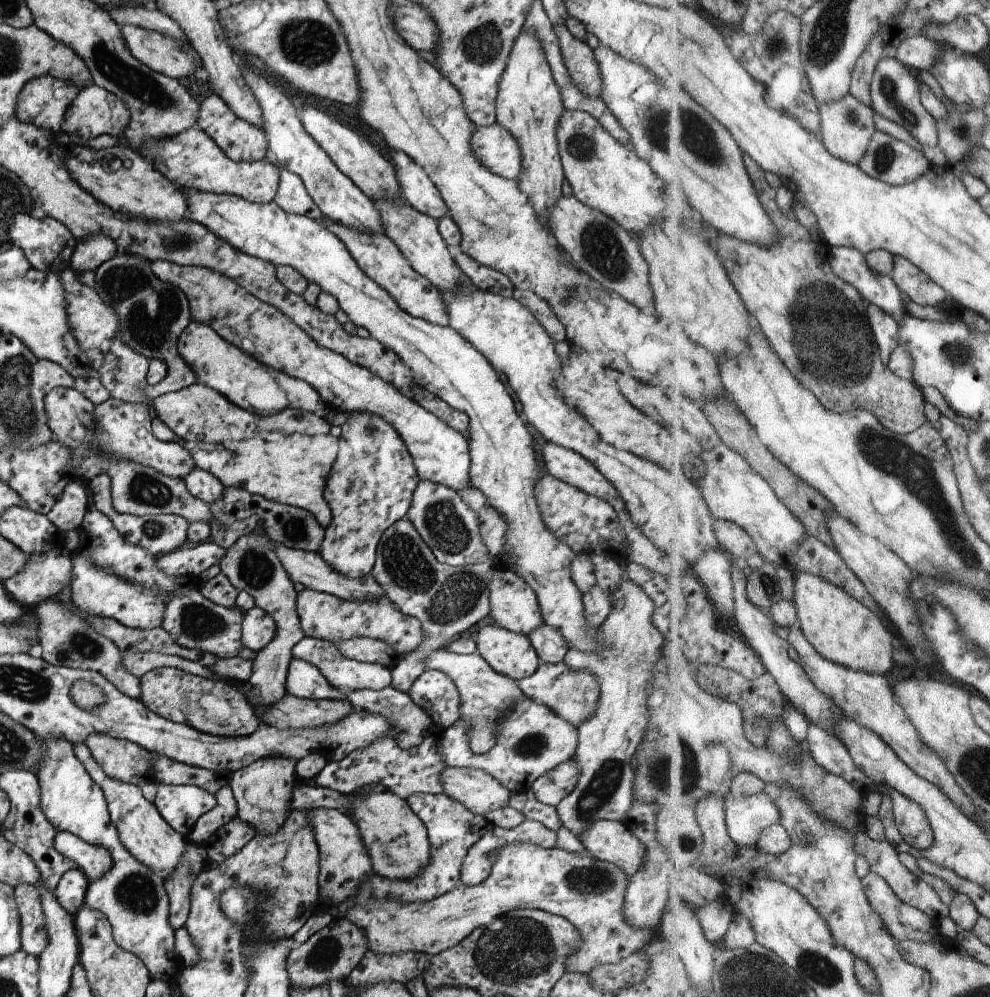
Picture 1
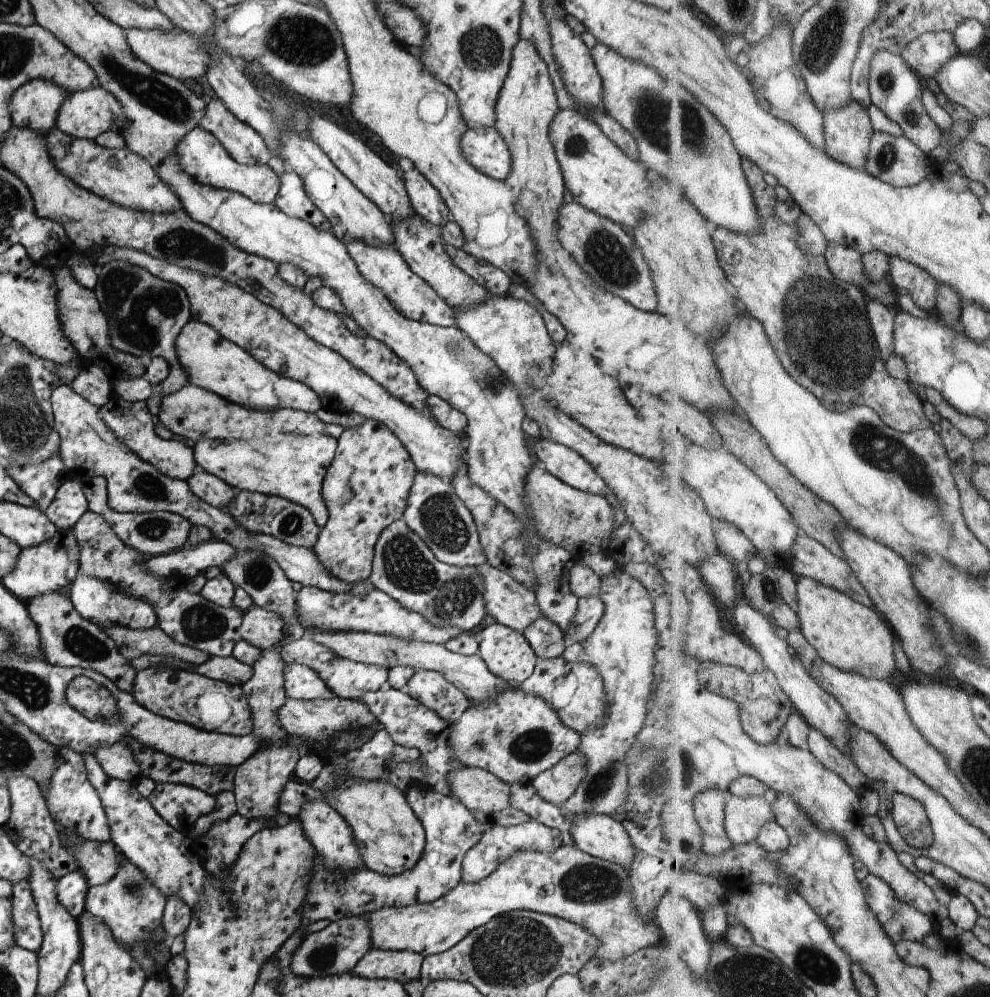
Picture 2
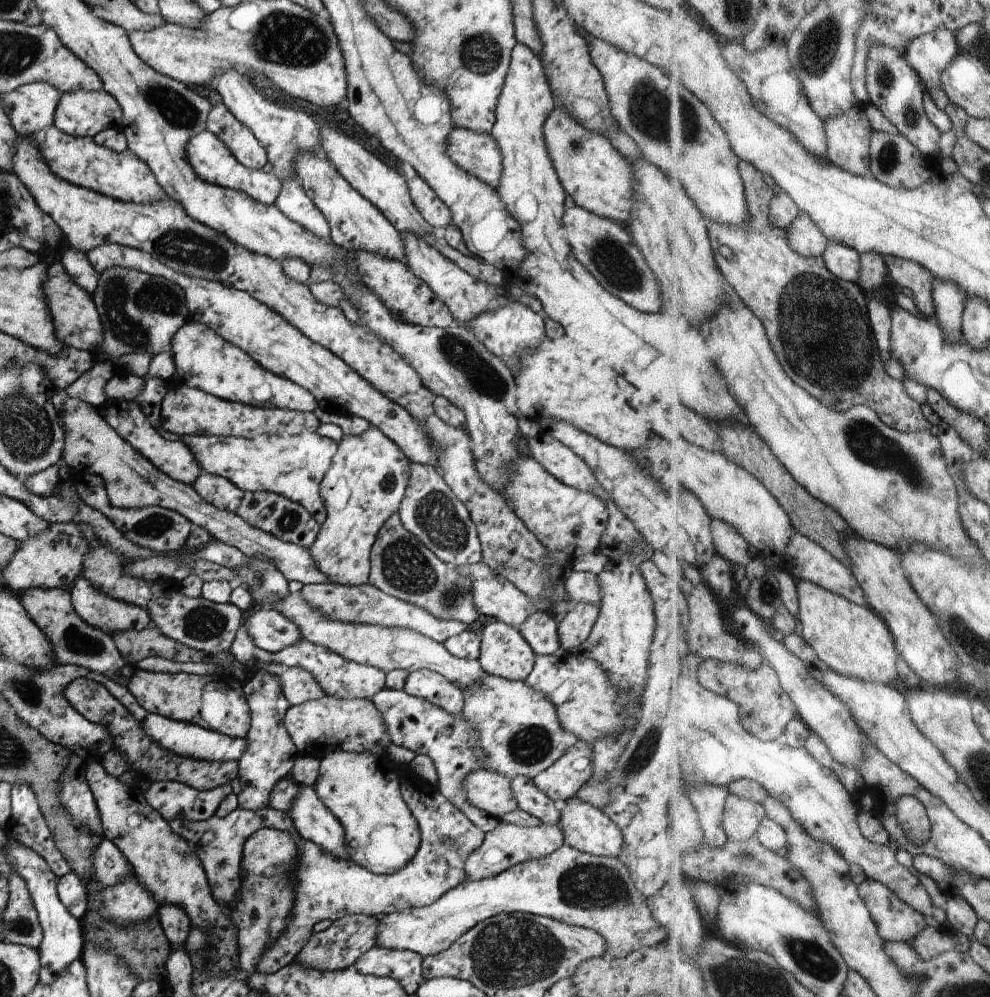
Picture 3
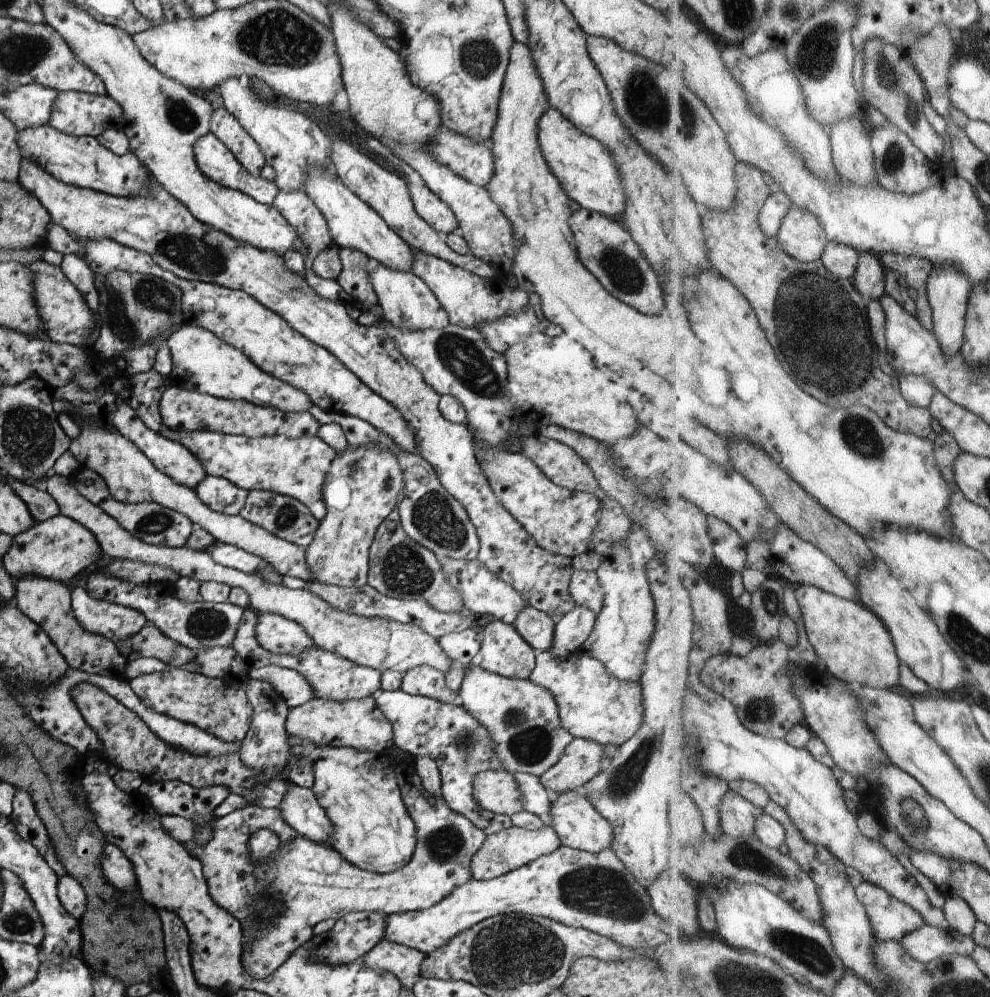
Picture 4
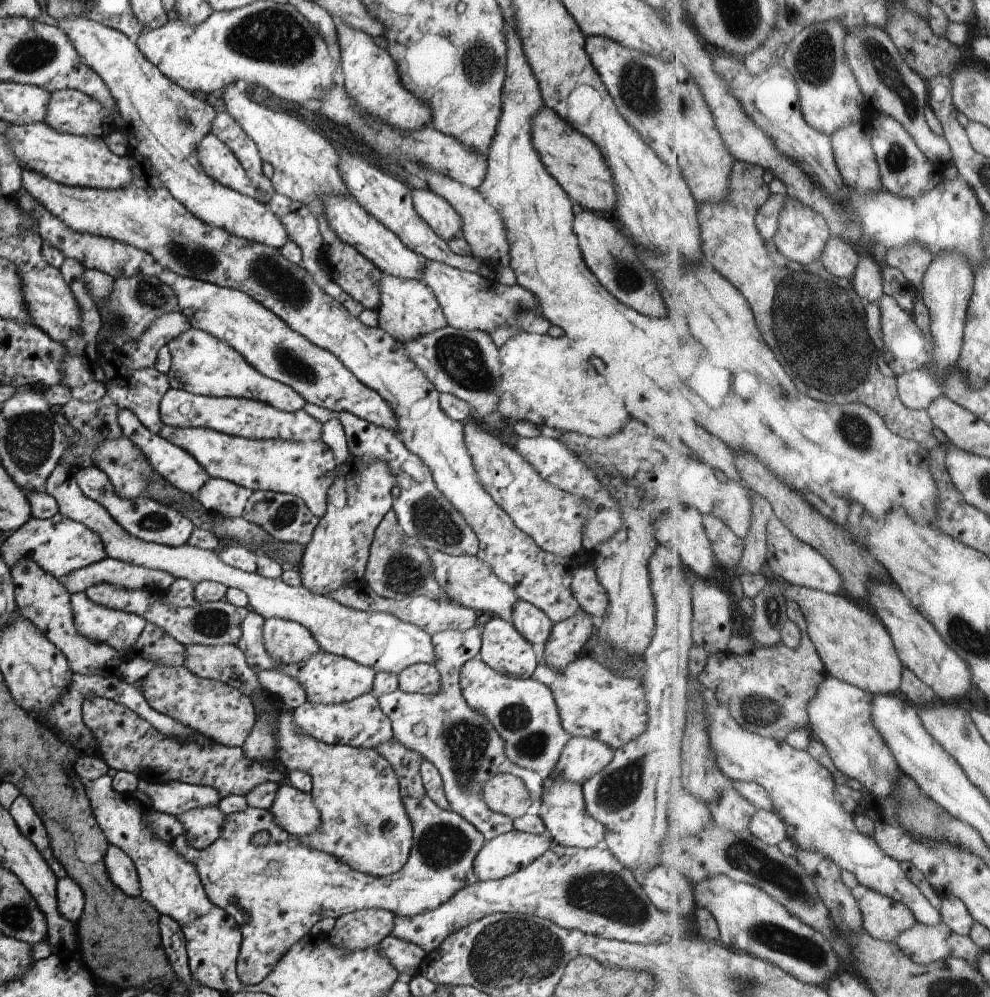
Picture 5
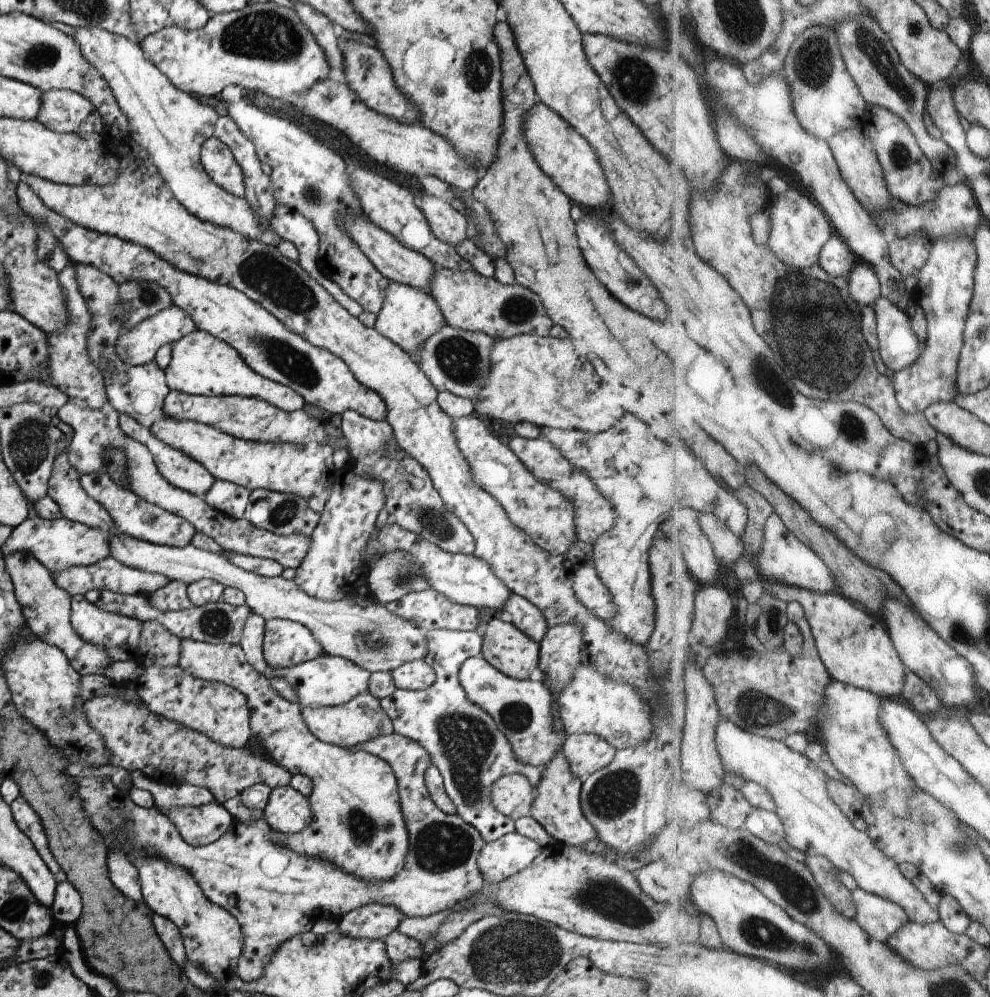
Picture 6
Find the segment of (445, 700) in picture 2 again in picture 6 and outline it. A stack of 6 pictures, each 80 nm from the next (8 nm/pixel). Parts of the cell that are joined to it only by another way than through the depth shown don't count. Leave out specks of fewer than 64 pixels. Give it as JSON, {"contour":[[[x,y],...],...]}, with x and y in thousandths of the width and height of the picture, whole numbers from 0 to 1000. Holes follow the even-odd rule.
{"contour":[[[417,662],[394,674],[399,691],[425,693],[439,684],[439,670],[433,664]]]}

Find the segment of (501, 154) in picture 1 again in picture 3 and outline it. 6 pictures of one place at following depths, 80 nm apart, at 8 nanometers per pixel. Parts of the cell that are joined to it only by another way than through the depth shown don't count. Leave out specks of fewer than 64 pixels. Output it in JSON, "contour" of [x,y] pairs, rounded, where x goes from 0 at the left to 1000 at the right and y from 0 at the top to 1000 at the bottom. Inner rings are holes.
{"contour":[[[459,128],[452,138],[452,156],[472,175],[501,189],[506,177],[506,152],[493,133]]]}

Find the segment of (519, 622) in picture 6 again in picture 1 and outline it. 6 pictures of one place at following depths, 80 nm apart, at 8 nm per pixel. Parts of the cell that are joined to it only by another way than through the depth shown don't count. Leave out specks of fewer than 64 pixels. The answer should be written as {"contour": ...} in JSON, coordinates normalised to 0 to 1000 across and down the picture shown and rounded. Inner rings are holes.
{"contour":[[[553,625],[535,632],[532,640],[543,662],[549,665],[564,665],[575,651],[568,636]]]}

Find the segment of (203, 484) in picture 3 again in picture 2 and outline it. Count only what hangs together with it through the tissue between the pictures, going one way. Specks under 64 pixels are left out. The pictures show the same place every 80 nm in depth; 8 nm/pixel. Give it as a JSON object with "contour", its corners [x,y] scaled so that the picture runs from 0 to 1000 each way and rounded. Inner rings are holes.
{"contour":[[[198,470],[187,483],[195,497],[223,512],[233,504],[237,493],[225,481],[202,470]]]}

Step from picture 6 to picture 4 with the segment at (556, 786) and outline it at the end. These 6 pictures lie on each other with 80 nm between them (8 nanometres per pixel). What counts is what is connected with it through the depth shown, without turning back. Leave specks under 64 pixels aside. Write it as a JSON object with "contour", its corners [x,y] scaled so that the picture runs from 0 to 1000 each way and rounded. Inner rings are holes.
{"contour":[[[577,792],[577,794],[567,794],[557,801],[557,810],[555,810],[555,822],[557,822],[557,832],[563,837],[565,846],[568,849],[603,857],[609,851],[617,852],[617,841],[619,832],[617,826],[605,818],[605,814],[595,806],[593,800],[590,800],[587,792]]]}

